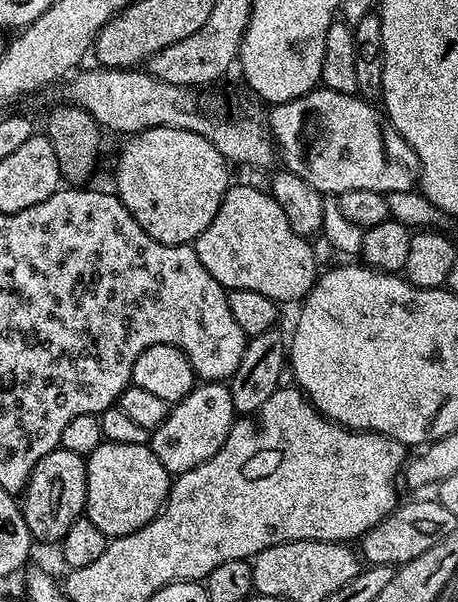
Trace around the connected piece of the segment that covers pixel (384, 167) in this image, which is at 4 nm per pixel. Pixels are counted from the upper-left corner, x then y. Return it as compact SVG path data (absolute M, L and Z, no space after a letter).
M316 88L297 100L272 105L271 115L265 122L282 165L301 176L301 180L313 184L324 196L338 196L353 188L369 188L369 192L386 195L416 189L420 176L419 157L386 117L371 106L374 105L370 101L355 94Z

